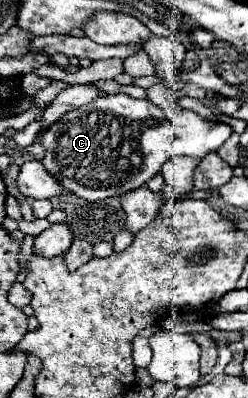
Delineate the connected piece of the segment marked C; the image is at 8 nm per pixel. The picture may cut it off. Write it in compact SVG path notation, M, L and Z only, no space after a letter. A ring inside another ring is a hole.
M116 93L68 111L68 115L44 129L38 139L46 147L44 169L66 191L88 201L100 201L146 185L176 155L202 159L206 153L218 151L232 133L230 125L204 119L190 109L182 111L182 123L174 123L158 105Z

